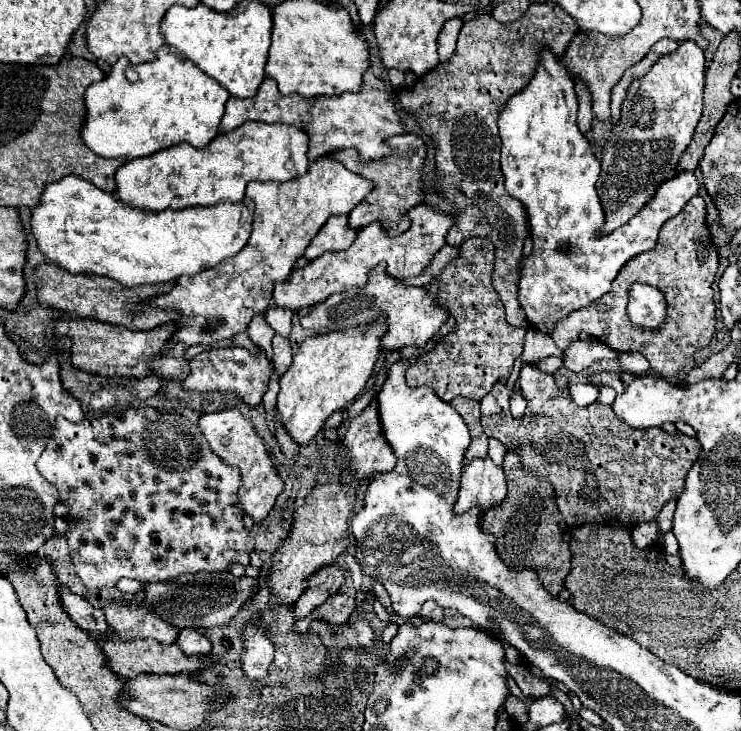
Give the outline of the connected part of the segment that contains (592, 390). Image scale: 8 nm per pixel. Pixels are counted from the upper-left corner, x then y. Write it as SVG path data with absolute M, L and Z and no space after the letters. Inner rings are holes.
M583 382L583 384L573 384L569 386L571 390L571 396L573 400L579 404L579 406L587 406L587 404L593 404L599 396L599 386L595 384L589 384L589 382Z

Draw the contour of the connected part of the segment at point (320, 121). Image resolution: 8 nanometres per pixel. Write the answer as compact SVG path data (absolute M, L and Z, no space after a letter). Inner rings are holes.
M371 72L365 74L365 88L361 92L345 92L341 96L317 96L317 98L303 98L299 94L283 96L277 90L277 82L273 78L267 78L257 96L253 98L229 98L225 116L221 122L221 132L231 132L237 126L241 126L247 120L259 120L259 122L283 122L299 126L307 132L309 140L309 160L317 160L323 156L329 156L331 152L355 148L361 152L363 160L379 160L385 156L391 156L391 146L385 142L391 136L403 134L403 124L397 114L397 92L373 76Z

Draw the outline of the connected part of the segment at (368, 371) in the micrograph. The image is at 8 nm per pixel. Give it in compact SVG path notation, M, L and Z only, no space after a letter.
M379 316L367 326L311 336L299 346L289 370L279 380L281 390L277 396L283 426L297 444L311 442L333 412L353 404L359 392L363 392L381 354L381 338L385 332L387 318Z

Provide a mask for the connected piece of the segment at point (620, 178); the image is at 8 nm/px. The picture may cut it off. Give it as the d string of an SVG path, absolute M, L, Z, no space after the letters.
M693 40L681 42L677 50L661 56L645 76L631 82L627 96L621 104L621 120L613 124L607 144L603 148L597 192L605 212L605 224L601 230L595 232L597 236L611 234L615 228L629 222L655 196L657 188L665 180L673 178L677 162L685 148L689 146L695 126L703 114L703 88L705 88L705 56L703 50Z

